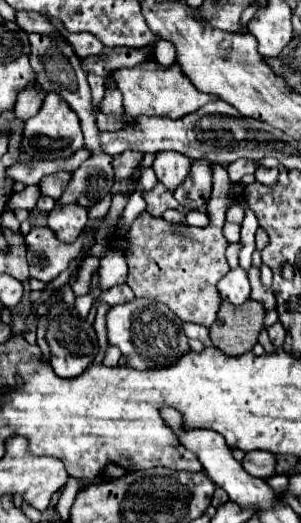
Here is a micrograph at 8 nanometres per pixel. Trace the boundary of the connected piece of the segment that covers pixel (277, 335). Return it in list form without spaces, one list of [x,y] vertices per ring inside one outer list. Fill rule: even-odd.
[[[277,322],[277,324],[273,324],[273,326],[269,328],[269,338],[271,338],[275,350],[281,352],[281,350],[283,350],[283,338],[285,338],[285,328],[281,326],[281,322]]]

